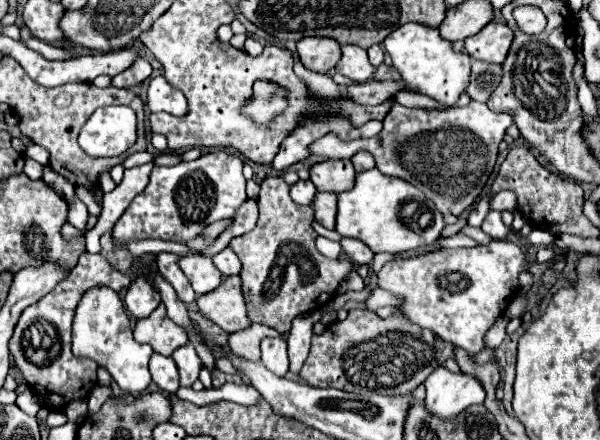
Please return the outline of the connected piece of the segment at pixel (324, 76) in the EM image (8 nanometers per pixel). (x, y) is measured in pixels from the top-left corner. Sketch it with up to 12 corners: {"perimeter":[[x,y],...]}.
{"perimeter":[[300,61],[293,70],[316,95],[336,99],[340,87],[328,73],[310,71]]}

